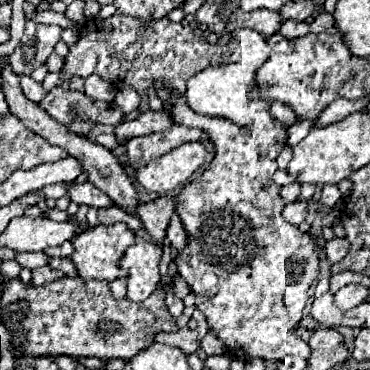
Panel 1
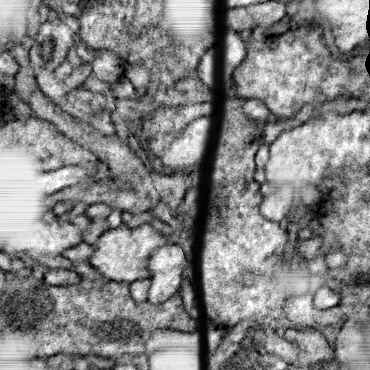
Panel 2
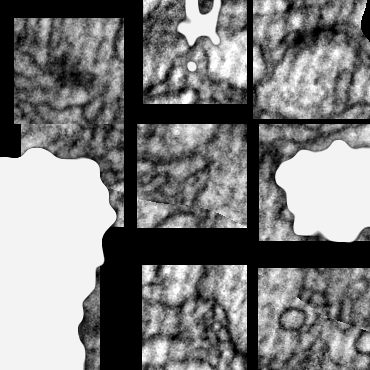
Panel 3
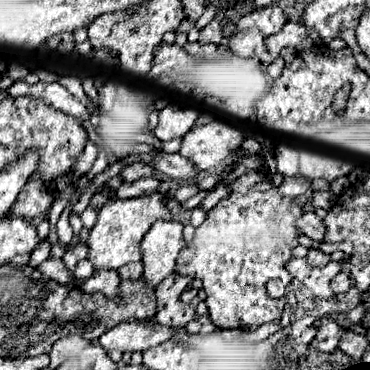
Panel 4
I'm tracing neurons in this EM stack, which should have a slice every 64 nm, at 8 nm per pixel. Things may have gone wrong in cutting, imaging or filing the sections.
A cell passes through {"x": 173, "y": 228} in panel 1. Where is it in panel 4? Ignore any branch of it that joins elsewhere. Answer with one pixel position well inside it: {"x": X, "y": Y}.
{"x": 221, "y": 193}

